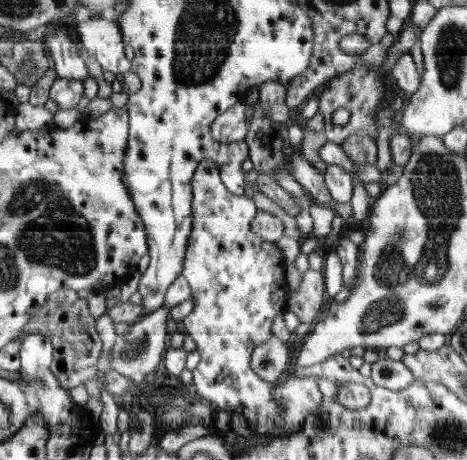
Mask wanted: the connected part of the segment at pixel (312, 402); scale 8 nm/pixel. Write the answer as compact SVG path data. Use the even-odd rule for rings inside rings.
M202 160L194 175L194 229L191 232L187 258L182 275L192 289L193 312L183 324L186 333L196 343L200 361L192 370L195 392L204 402L228 413L241 414L252 432L268 436L297 435L304 430L307 416L315 412L323 394L318 389L316 378L284 377L280 382L271 382L259 376L252 367L252 354L261 343L273 338L273 321L287 310L290 288L285 281L286 259L278 243L270 243L255 234L253 223L258 216L257 206L251 198L231 193L224 184L223 174L214 160Z

